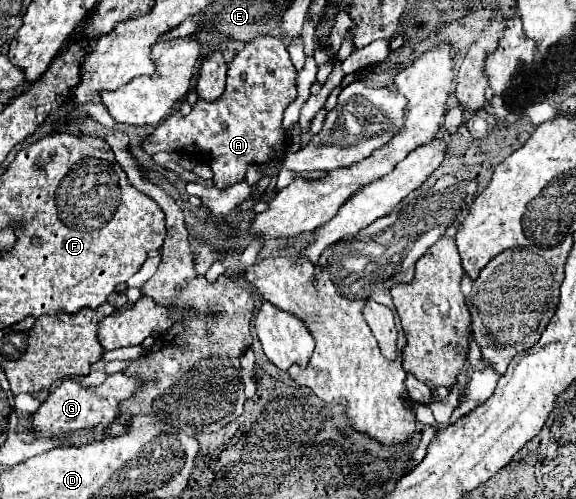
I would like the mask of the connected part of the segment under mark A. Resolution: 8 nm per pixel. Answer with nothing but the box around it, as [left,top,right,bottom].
[144,37,298,187]

